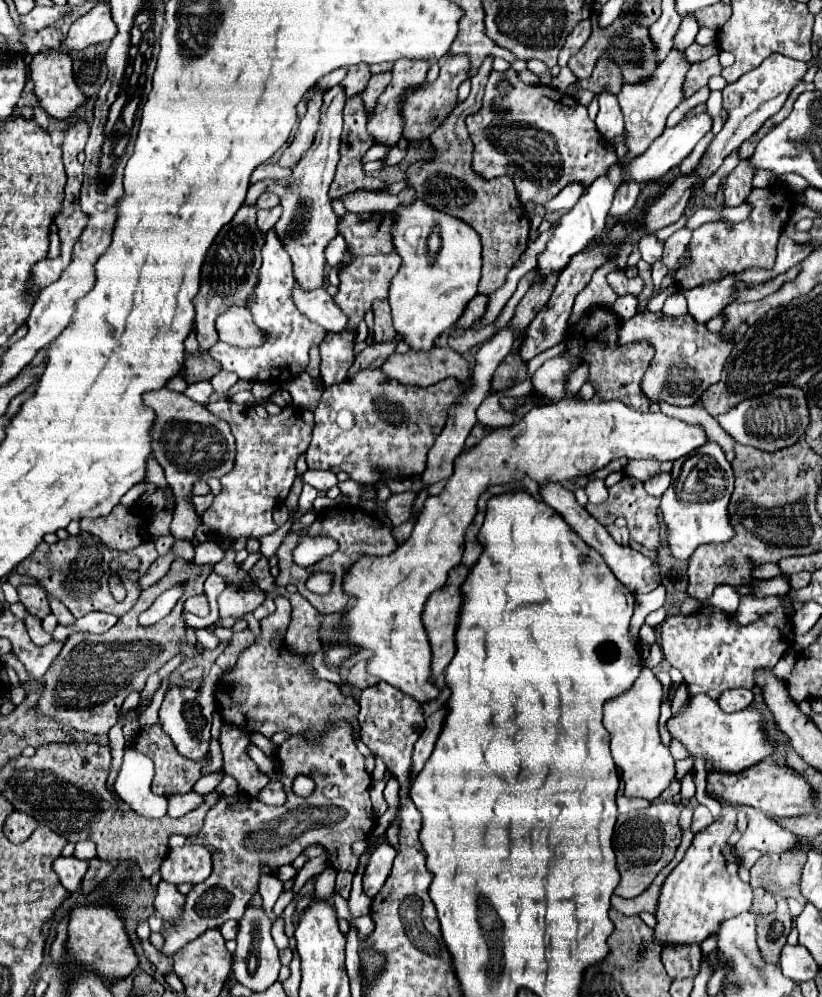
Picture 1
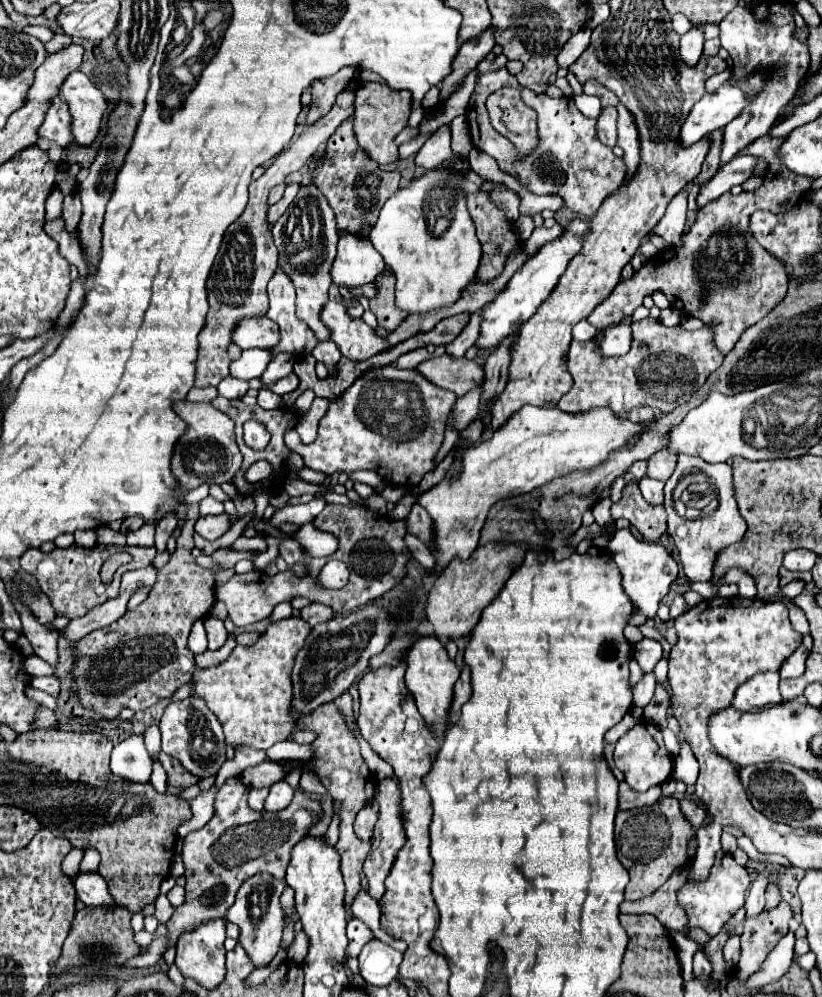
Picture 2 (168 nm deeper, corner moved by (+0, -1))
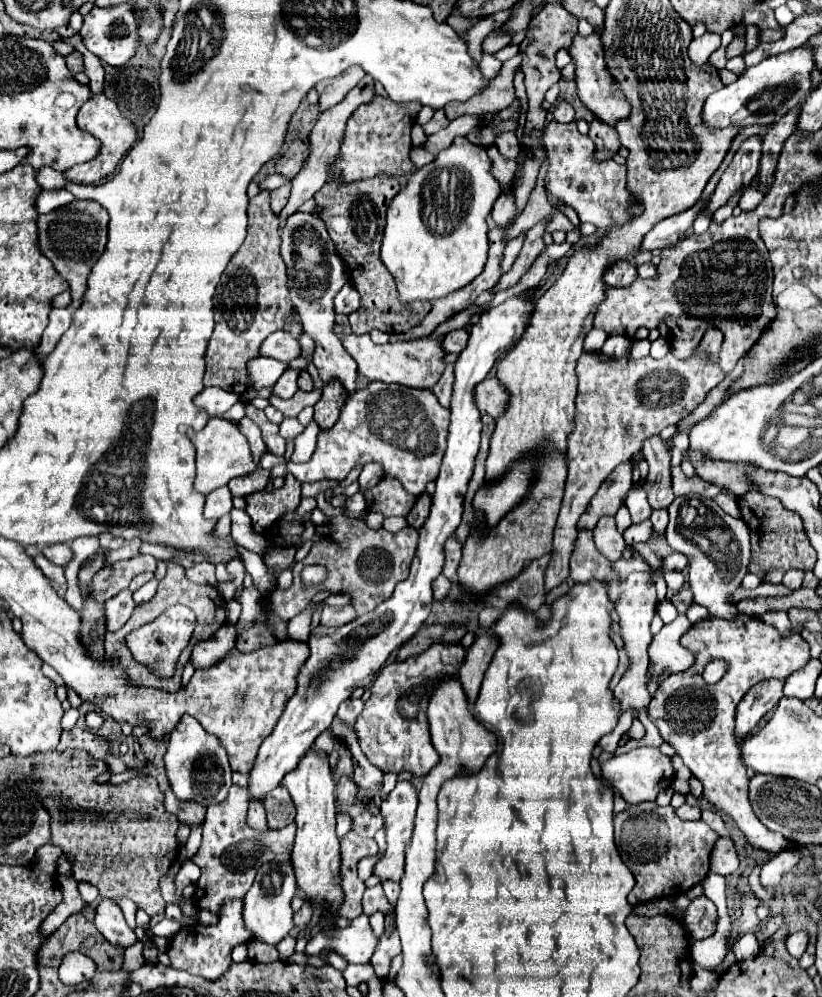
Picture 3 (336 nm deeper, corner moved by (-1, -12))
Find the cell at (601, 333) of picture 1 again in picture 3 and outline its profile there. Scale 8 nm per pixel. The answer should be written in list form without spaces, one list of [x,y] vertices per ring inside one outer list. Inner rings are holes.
[[[650,437],[642,445],[644,459],[650,465],[650,473],[646,477],[646,493],[652,509],[668,509],[668,505],[676,499],[672,493],[672,475],[670,475],[670,453],[666,451],[660,437]]]

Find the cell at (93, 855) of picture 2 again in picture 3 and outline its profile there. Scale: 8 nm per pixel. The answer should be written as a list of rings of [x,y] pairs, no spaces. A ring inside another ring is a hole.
[[[78,883],[78,893],[82,895],[82,899],[86,903],[92,903],[92,901],[98,899],[98,889],[94,885],[90,885],[90,883]]]

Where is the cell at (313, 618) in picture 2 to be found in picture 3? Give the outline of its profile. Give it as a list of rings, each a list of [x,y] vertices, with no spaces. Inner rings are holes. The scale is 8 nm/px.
[[[324,607],[320,623],[326,627],[342,627],[356,619],[356,609],[348,607]]]

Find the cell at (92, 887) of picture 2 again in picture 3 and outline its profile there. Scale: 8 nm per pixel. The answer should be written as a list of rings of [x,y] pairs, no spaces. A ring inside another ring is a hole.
[[[102,899],[98,903],[94,925],[112,945],[130,947],[130,945],[134,945],[138,941],[134,929],[128,927],[120,907],[112,899]]]

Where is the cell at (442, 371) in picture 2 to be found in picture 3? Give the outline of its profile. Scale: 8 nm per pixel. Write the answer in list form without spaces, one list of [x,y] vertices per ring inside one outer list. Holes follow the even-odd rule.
[[[484,379],[474,391],[474,397],[480,413],[490,415],[494,419],[506,411],[508,399],[510,399],[506,387],[498,379]]]

